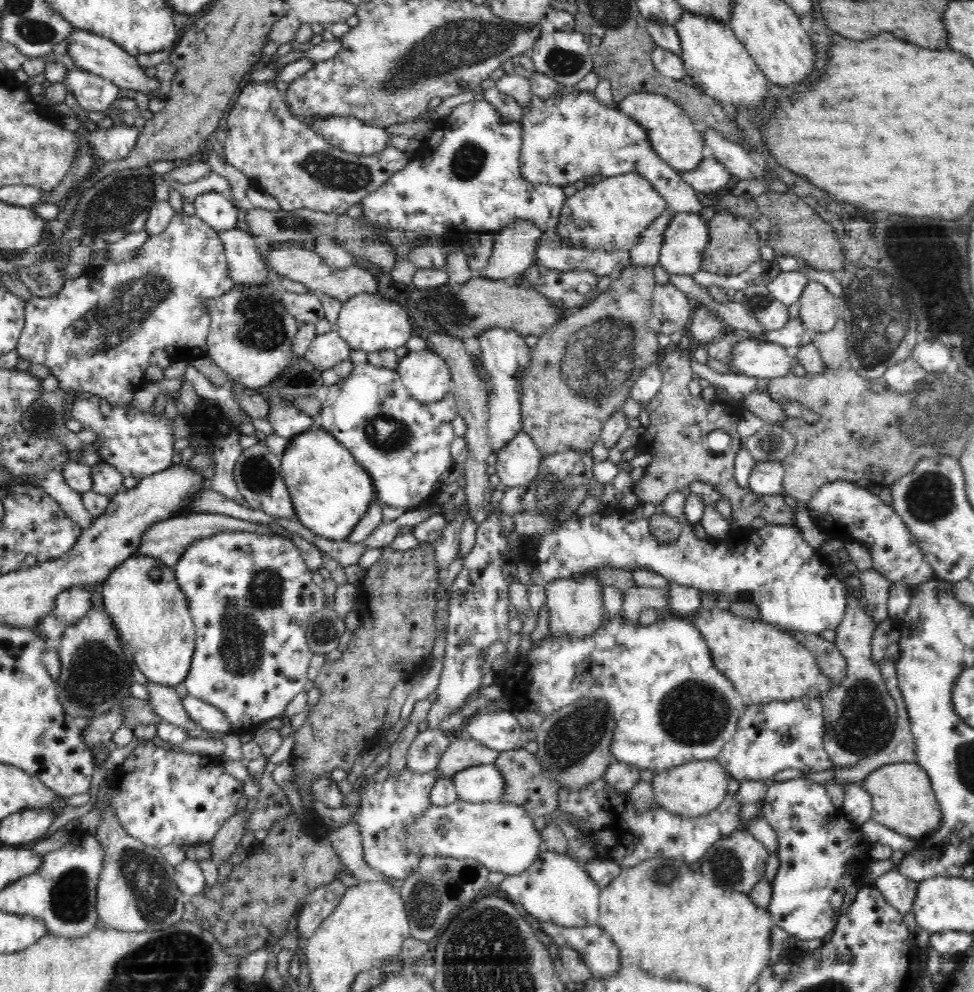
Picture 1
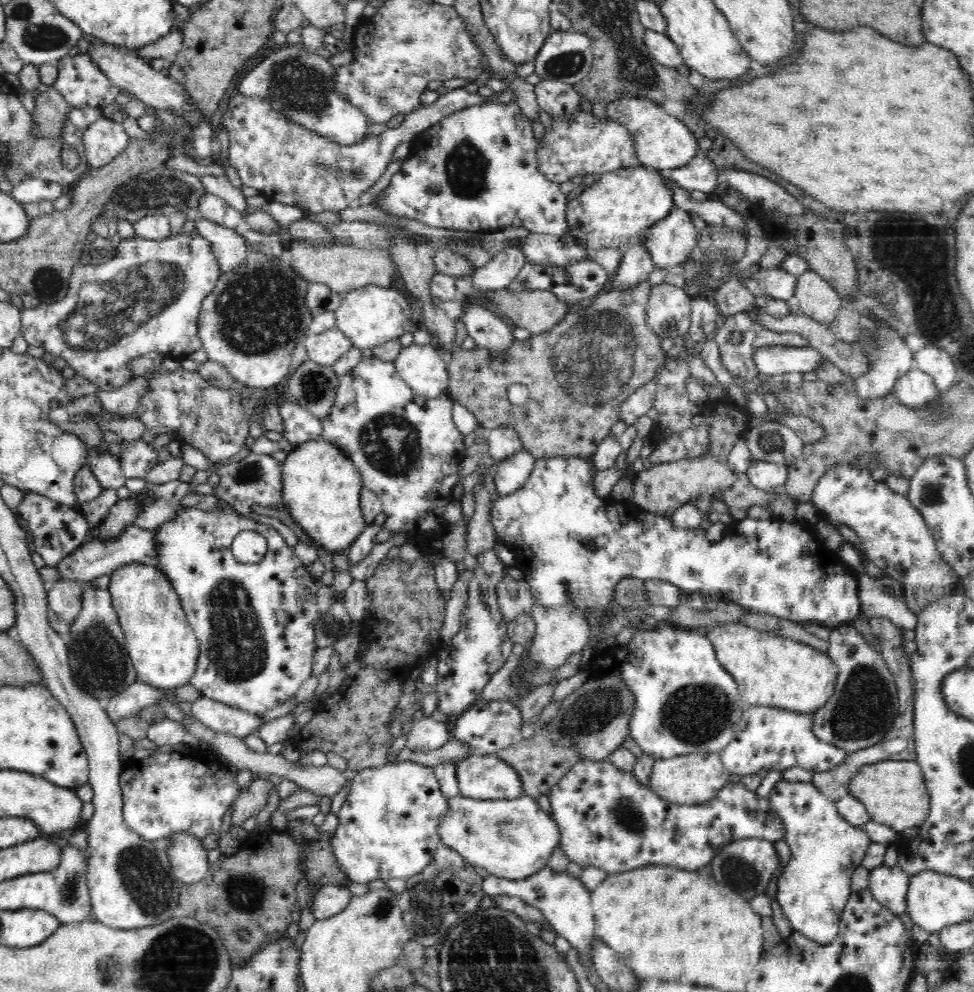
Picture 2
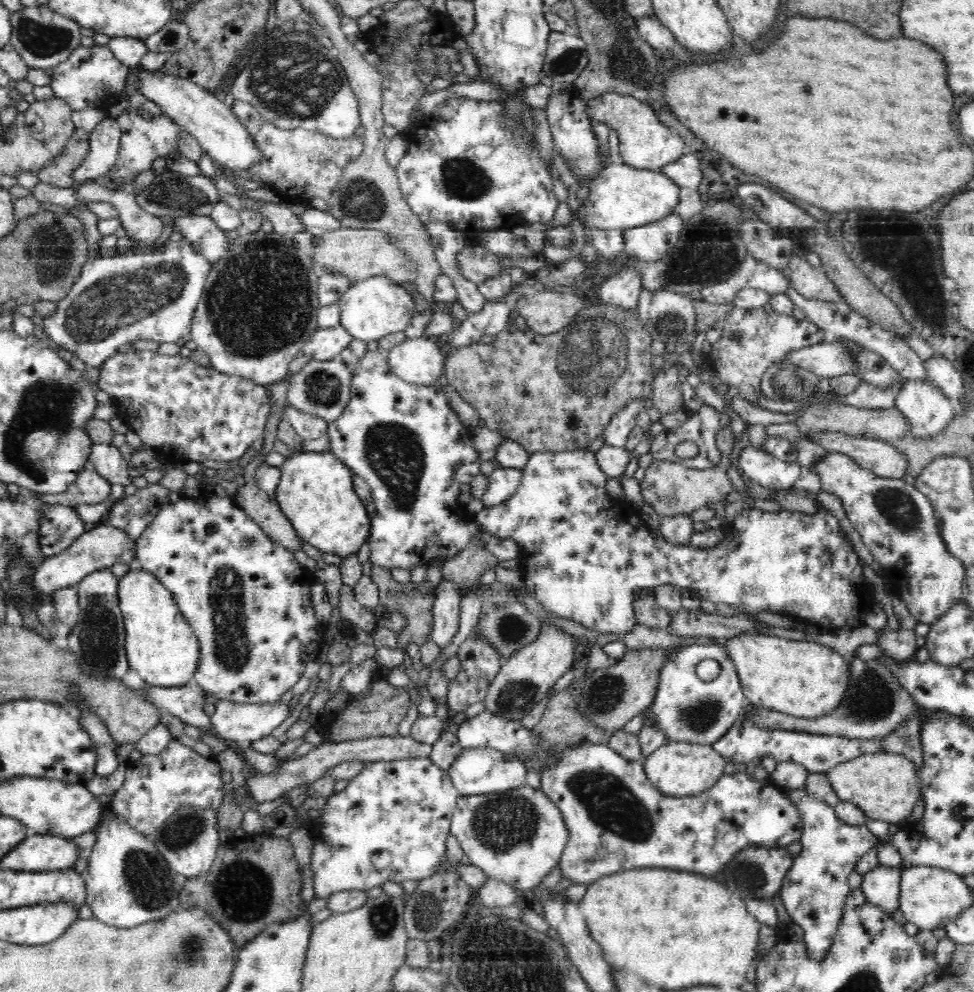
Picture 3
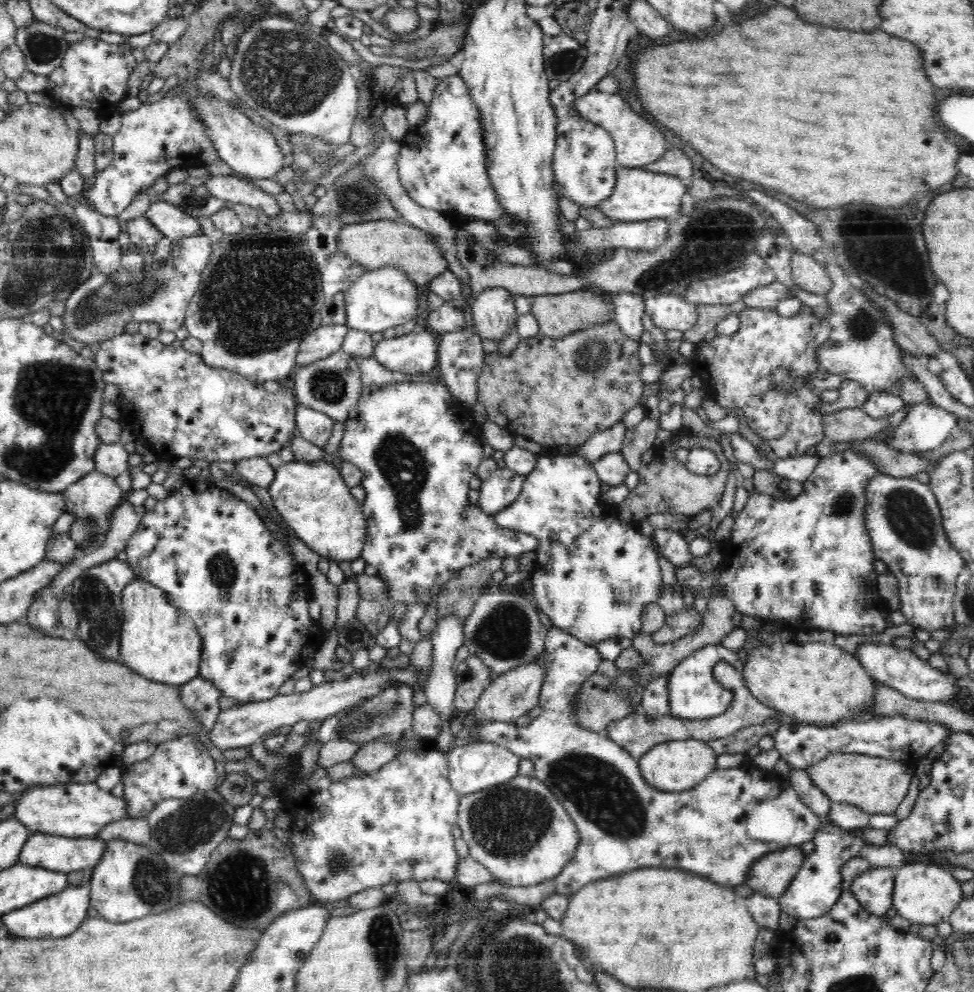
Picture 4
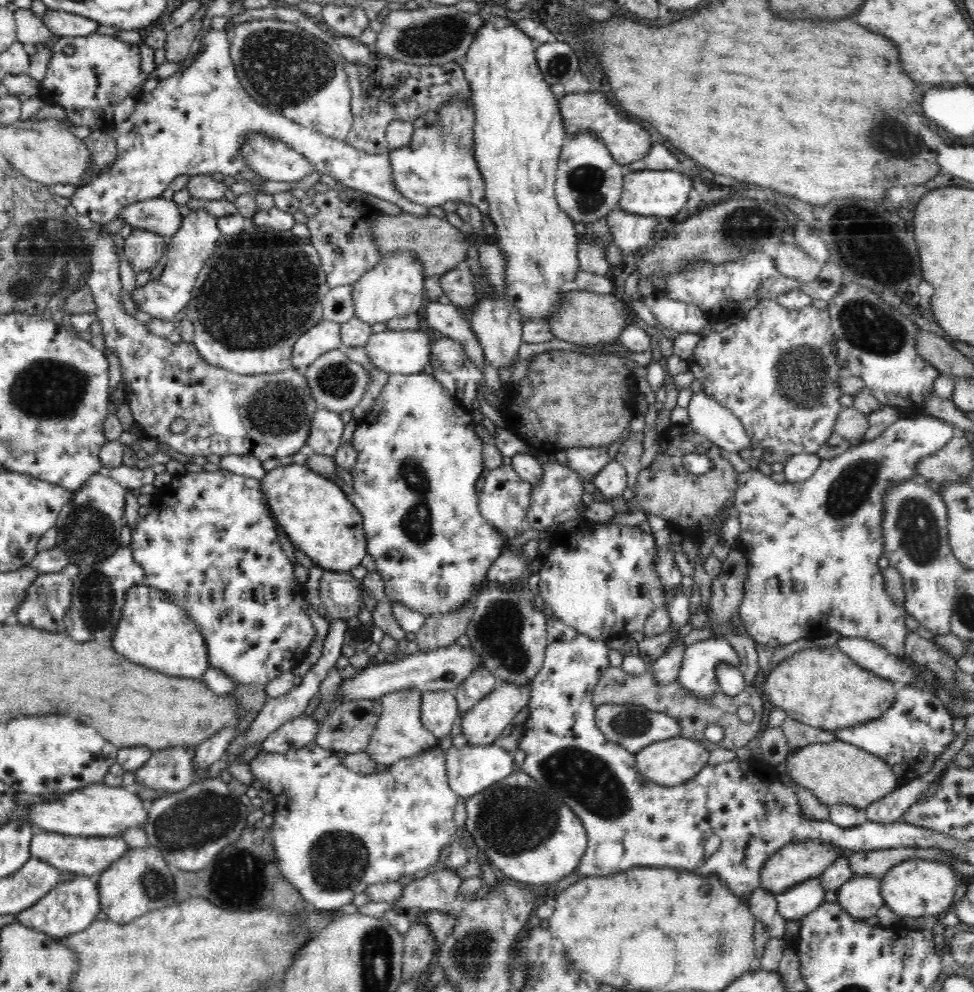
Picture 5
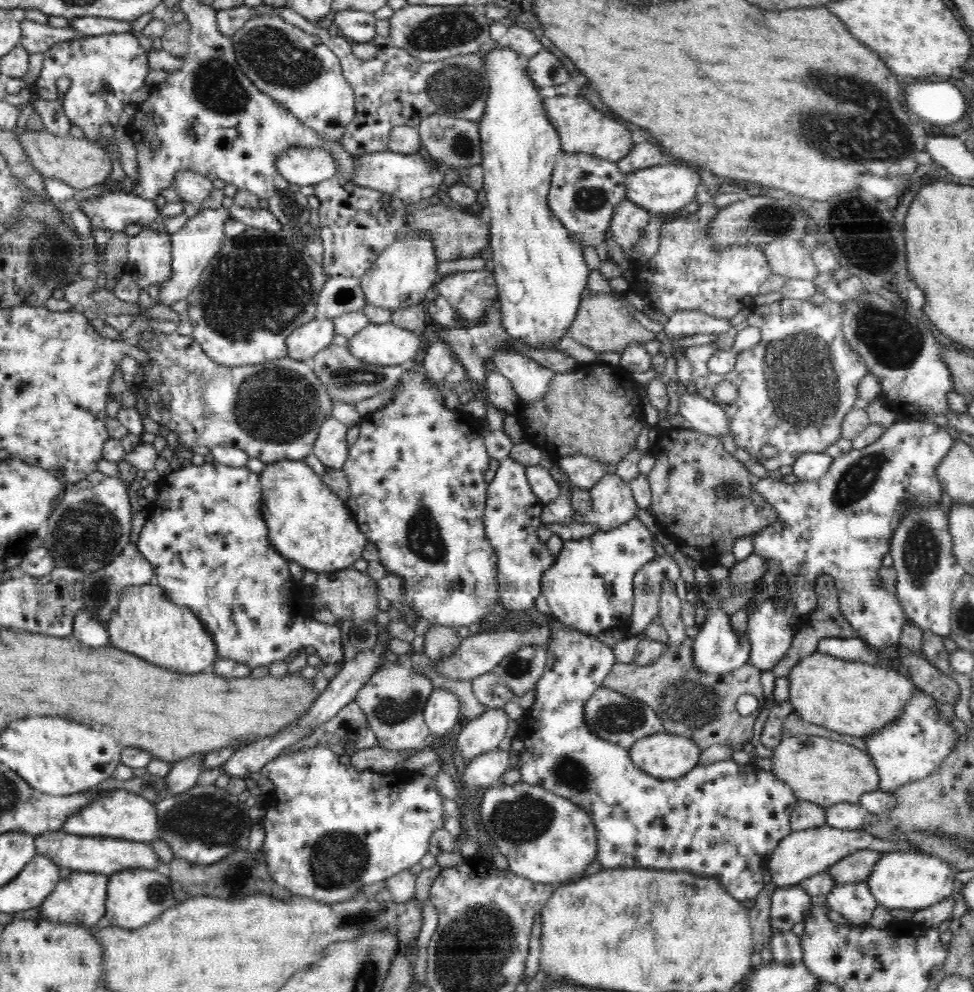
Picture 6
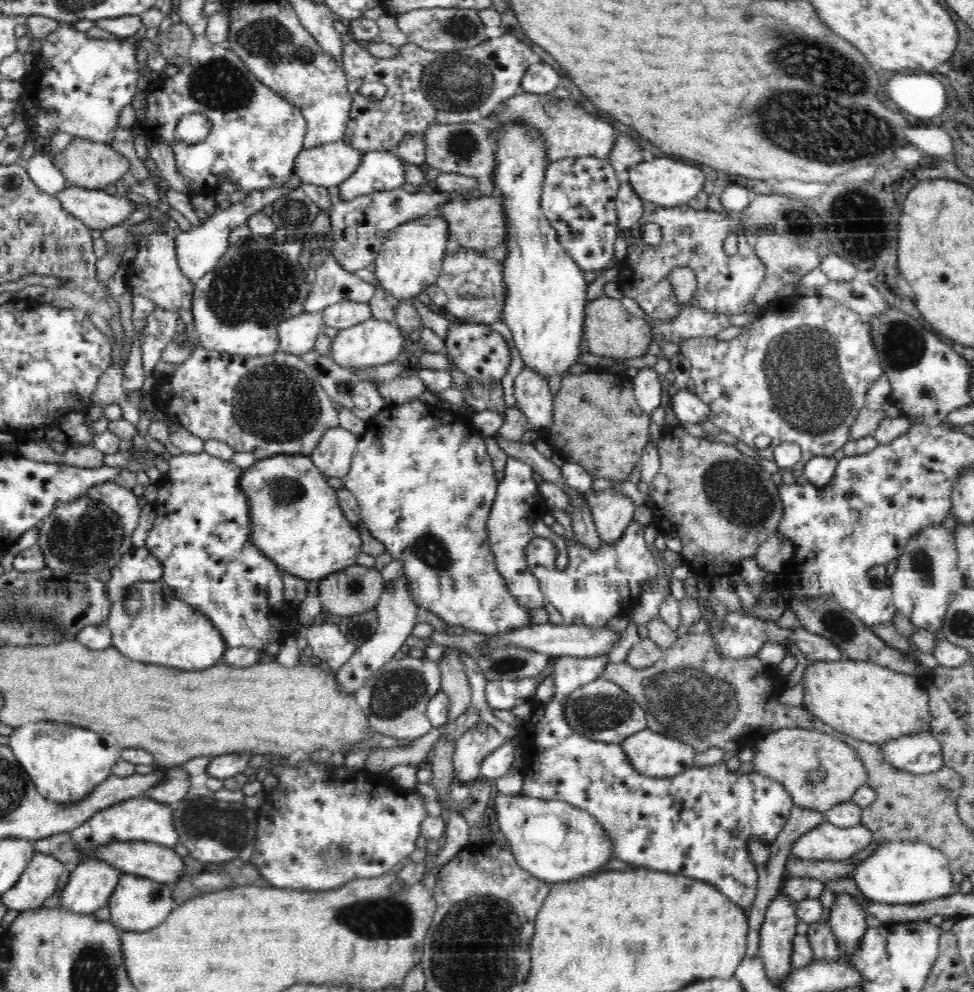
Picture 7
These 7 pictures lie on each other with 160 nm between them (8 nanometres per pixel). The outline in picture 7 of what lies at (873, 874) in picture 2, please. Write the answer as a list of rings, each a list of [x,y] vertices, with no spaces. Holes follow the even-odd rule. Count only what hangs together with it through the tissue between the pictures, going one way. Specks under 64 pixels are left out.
[[[846,892],[838,893],[834,906],[830,908],[828,923],[838,939],[842,953],[849,953],[858,948],[860,938],[869,929],[866,924],[867,915],[856,897]]]

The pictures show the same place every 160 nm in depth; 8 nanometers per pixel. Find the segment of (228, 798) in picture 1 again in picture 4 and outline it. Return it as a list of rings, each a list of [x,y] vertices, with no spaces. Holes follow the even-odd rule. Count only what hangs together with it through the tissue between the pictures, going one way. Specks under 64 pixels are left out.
[[[184,735],[157,745],[155,754],[142,762],[134,762],[122,768],[122,798],[128,803],[128,818],[148,818],[160,800],[188,798],[194,794],[214,790],[218,782],[216,762],[197,735]]]

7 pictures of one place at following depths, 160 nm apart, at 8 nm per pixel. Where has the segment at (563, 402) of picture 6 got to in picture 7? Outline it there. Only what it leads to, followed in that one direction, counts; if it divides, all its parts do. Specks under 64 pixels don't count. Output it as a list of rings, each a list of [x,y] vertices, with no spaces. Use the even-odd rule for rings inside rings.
[[[600,367],[576,370],[561,380],[553,401],[552,424],[538,429],[539,438],[552,442],[555,454],[580,464],[594,478],[628,479],[649,443],[651,423],[651,412],[640,408],[633,394],[632,378]]]

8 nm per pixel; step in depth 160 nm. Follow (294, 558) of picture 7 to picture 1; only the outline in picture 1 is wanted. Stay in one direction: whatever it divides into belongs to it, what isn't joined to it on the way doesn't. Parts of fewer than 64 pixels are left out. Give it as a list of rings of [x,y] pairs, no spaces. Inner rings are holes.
[[[312,427],[289,441],[281,456],[281,473],[290,493],[294,513],[312,533],[332,540],[346,540],[371,504],[377,502],[370,475],[352,453],[323,429]]]

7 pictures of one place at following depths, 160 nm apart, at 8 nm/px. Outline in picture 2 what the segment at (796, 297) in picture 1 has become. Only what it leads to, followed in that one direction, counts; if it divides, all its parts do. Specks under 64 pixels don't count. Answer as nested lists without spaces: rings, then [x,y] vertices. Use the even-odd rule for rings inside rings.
[[[780,267],[756,268],[752,279],[758,282],[758,286],[763,288],[765,297],[790,300],[795,295],[797,278],[787,270]]]

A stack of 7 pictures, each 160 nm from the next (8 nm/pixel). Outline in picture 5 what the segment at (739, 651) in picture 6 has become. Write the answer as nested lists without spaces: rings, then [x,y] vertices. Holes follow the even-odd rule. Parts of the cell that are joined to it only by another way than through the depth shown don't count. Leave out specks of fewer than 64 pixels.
[[[721,636],[697,641],[686,647],[678,683],[696,699],[712,699],[719,688],[715,670],[720,664],[736,667],[741,664],[732,644]]]

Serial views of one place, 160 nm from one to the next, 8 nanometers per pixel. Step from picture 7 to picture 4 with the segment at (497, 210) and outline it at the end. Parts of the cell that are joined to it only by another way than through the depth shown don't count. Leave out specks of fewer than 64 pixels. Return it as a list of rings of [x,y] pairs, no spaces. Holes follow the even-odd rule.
[[[404,220],[371,221],[350,224],[338,231],[337,249],[367,271],[394,266],[406,272],[416,285],[430,283],[447,269],[443,250],[435,245],[431,236]]]

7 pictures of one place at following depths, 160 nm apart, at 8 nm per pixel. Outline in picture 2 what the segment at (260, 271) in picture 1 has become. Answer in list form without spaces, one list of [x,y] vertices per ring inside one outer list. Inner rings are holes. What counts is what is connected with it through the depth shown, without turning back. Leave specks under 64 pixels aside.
[[[200,216],[196,219],[196,230],[212,245],[223,273],[232,272],[234,268],[242,266],[249,251],[248,243],[242,235],[234,229],[228,229]]]

